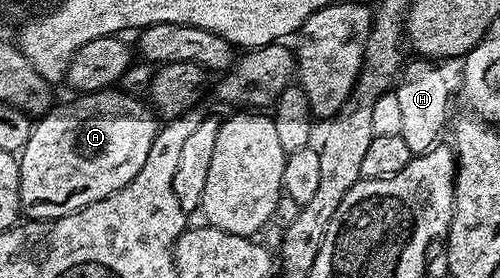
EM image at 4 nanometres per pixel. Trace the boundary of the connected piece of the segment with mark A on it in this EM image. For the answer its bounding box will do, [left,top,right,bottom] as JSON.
[19,88,158,220]

